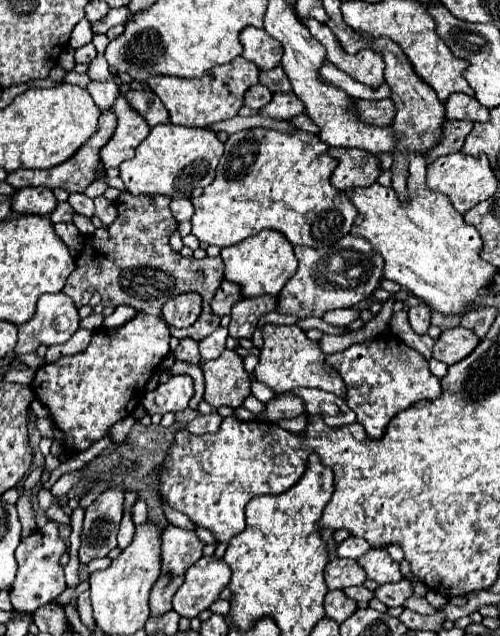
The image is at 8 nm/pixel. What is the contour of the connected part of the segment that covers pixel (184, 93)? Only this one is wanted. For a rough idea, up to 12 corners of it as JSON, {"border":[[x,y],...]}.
{"border":[[237,56],[201,78],[149,76],[171,122],[237,116],[259,68]]}

